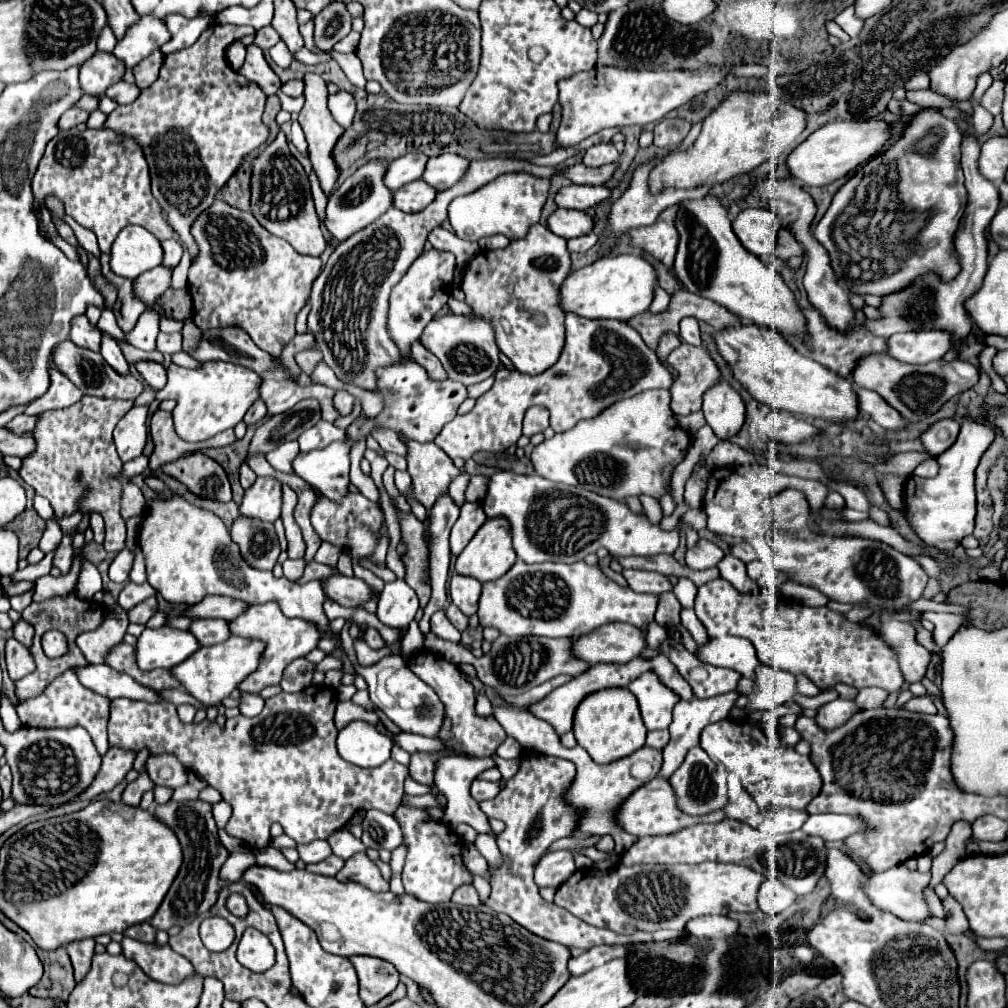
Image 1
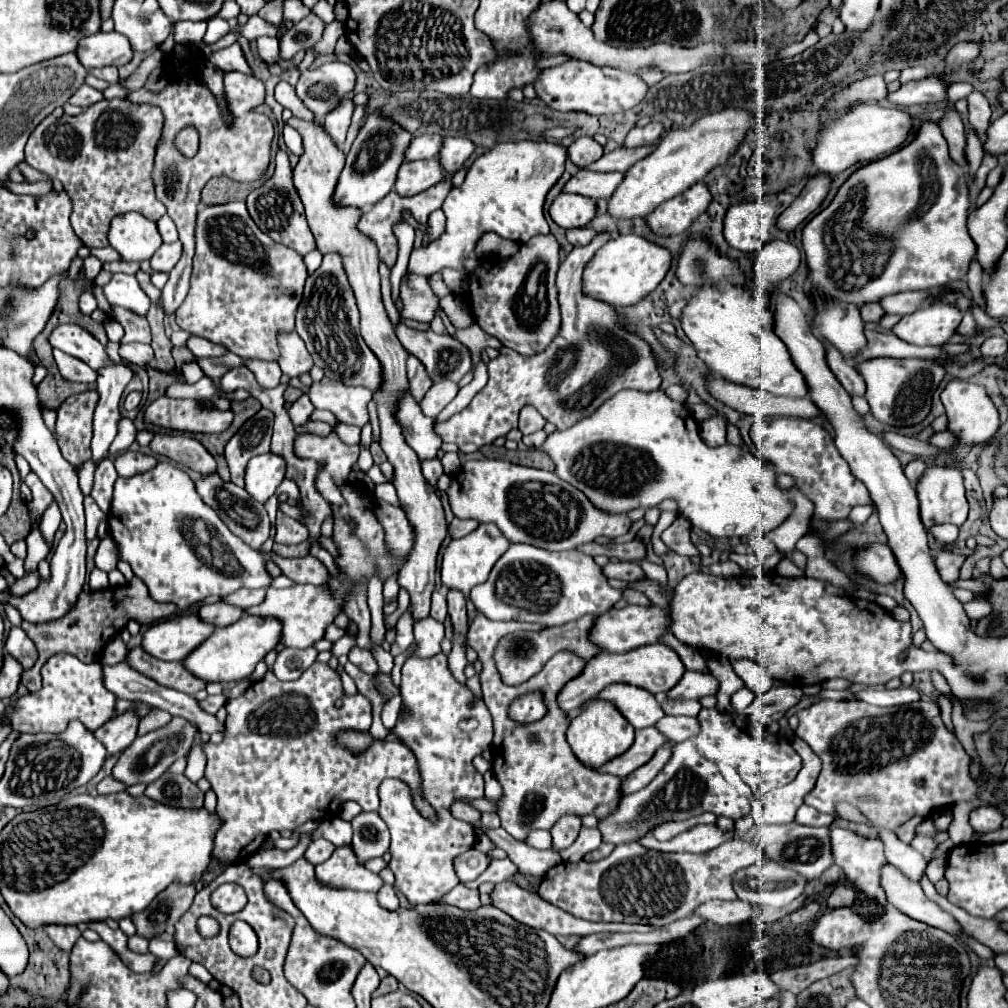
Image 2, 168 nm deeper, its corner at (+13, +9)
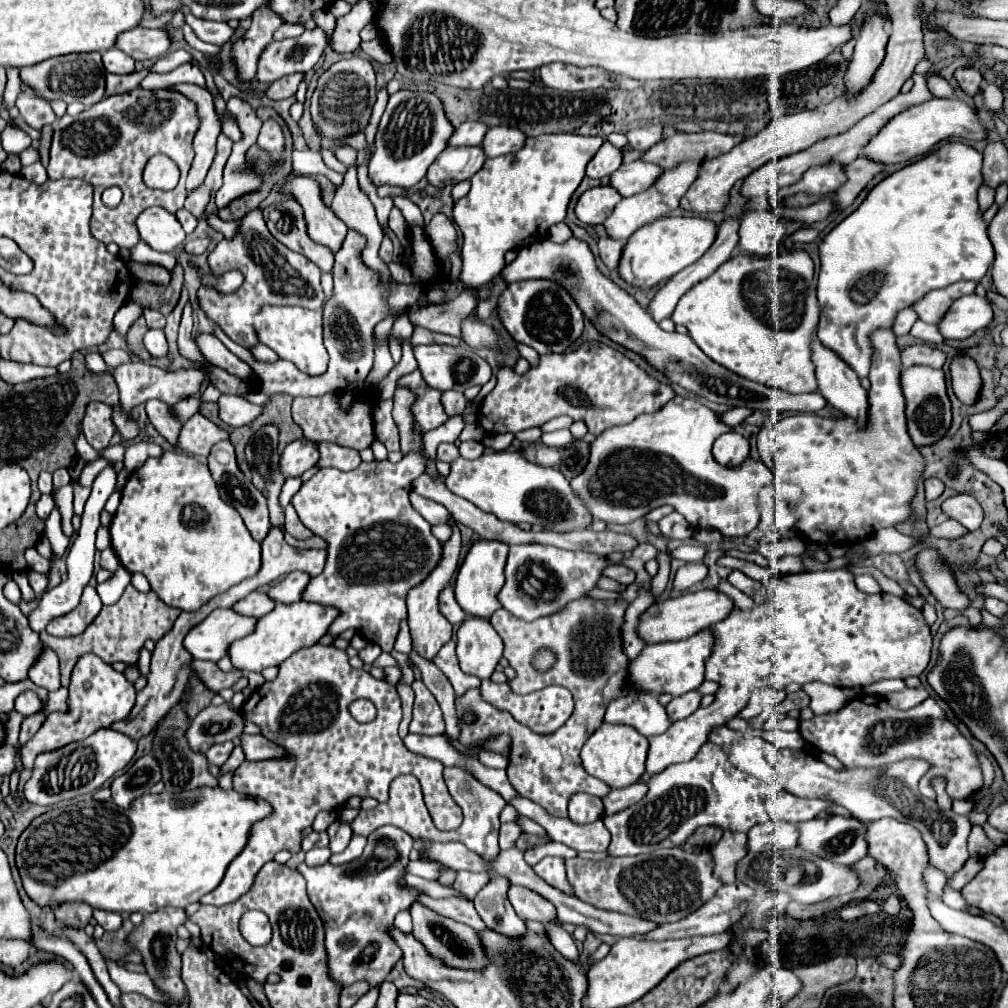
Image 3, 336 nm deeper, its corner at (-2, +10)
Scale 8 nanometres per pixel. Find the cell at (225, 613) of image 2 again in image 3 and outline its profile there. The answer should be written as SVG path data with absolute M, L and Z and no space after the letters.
M256 590L256 592L248 594L244 600L240 600L240 602L234 606L234 610L236 610L236 612L240 612L240 614L244 614L244 616L262 618L264 614L272 612L272 610L274 610L274 606L276 606L276 602L274 602L272 598L268 598L268 594L266 594L266 592Z

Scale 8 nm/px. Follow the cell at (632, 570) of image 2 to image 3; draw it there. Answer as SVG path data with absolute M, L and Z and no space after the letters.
M610 564L610 566L604 568L604 576L608 576L608 578L612 578L612 580L616 580L616 582L628 586L628 584L634 582L634 576L636 576L636 574L634 574L630 568L626 568L626 566Z

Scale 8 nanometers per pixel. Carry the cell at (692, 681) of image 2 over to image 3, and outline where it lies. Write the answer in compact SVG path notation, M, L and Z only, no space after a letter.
M692 690L692 692L684 694L684 696L672 698L672 702L666 706L668 718L670 718L672 722L688 718L692 712L698 710L698 706L700 706L700 698L702 698L702 694L698 694L696 690Z

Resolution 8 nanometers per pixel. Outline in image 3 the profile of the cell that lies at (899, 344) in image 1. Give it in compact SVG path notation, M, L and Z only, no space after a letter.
M968 294L952 304L948 314L940 322L938 330L944 338L964 340L974 332L986 328L990 322L992 322L992 304L978 294Z

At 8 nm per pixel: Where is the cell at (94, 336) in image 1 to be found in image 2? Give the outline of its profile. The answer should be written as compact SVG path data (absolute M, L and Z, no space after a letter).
M61 325L57 327L51 337L49 343L81 361L85 361L91 369L99 369L103 365L109 365L109 357L103 349L103 345L83 327L79 325Z

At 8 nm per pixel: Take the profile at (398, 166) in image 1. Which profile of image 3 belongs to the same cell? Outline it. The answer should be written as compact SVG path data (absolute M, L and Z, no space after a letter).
M464 122L450 138L450 146L478 146L482 144L488 128L490 126L484 126L484 122Z

